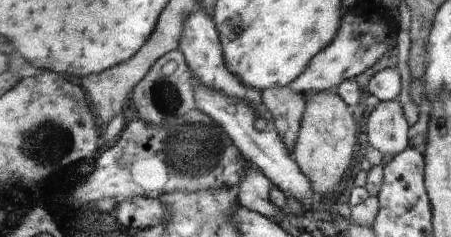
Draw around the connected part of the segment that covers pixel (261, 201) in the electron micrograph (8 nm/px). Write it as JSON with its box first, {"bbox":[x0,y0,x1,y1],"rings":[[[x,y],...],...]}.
{"bbox":[238,163,280,220],"rings":[[[251,163],[244,167],[244,173],[240,177],[238,185],[238,203],[241,207],[264,215],[267,219],[280,220],[280,210],[269,199],[271,187],[270,179],[267,179]]]}

